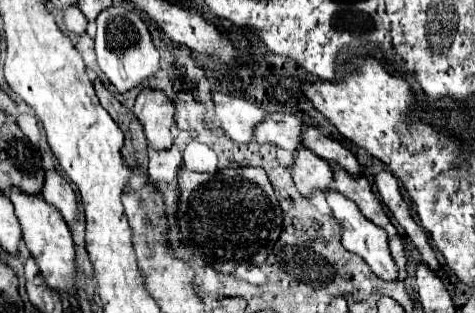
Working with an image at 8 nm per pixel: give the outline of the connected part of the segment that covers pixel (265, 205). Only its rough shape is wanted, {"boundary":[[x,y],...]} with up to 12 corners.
{"boundary":[[183,165],[181,243],[215,271],[267,261],[283,209],[261,167]]}

